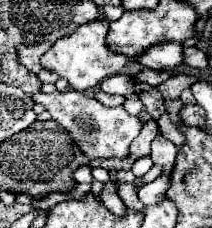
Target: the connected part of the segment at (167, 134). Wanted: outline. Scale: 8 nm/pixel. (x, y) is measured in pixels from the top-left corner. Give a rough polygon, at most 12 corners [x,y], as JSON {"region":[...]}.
{"region":[[165,112],[157,121],[164,137],[177,147],[186,138],[170,120]]}

